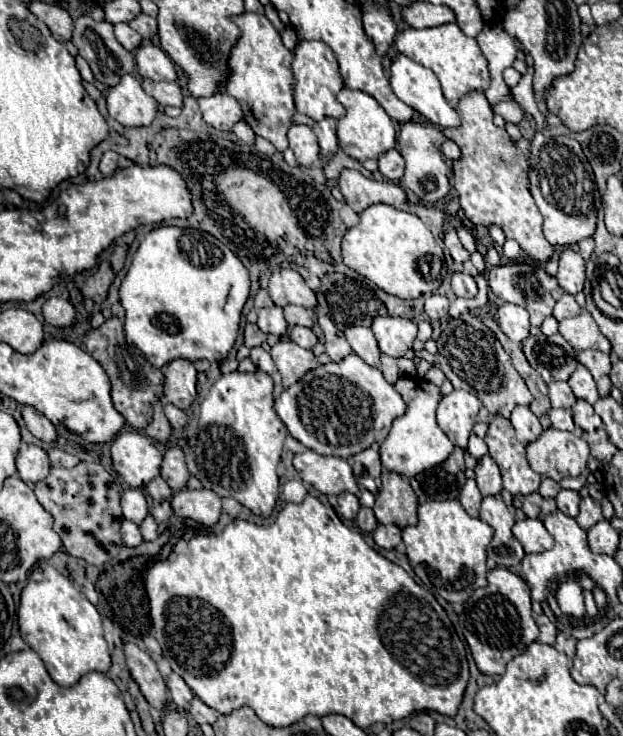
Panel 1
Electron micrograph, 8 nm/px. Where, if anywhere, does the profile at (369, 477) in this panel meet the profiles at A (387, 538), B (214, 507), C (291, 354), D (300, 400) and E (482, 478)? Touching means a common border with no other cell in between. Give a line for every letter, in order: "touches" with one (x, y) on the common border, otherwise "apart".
A: apart
B: apart
C: apart
D: touches (361, 451)
E: apart

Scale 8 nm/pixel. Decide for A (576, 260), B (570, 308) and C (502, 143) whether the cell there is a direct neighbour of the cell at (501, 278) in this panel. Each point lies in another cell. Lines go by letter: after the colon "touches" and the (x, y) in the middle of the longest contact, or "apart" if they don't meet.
A: touches (559, 285)
B: touches (555, 303)
C: touches (537, 264)

